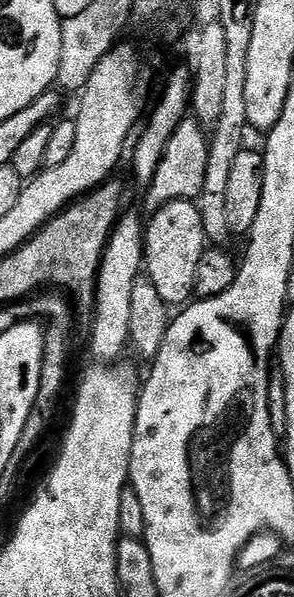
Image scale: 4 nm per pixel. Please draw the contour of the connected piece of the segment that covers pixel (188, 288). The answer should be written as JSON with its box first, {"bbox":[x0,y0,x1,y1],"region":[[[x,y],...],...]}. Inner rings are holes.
{"bbox":[144,200,206,306],"region":[[[175,200],[166,206],[159,208],[157,212],[151,213],[144,235],[144,262],[146,265],[146,276],[154,282],[158,294],[169,306],[184,306],[193,299],[196,291],[196,279],[198,278],[198,262],[202,262],[202,254],[206,250],[206,237],[202,226],[202,214],[199,207],[190,200]]]}

